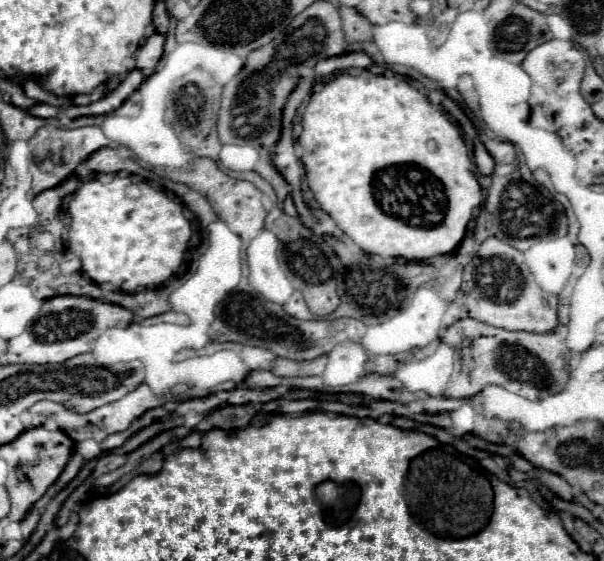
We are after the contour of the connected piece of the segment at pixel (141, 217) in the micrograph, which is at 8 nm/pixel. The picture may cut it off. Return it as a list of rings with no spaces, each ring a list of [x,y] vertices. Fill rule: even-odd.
[[[118,173],[115,174],[114,179],[106,183],[98,179],[84,181],[80,189],[72,193],[66,213],[70,215],[68,249],[80,257],[82,271],[94,283],[108,283],[126,293],[134,293],[138,287],[158,287],[172,273],[176,273],[192,235],[190,221],[184,217],[182,205],[178,201],[170,199],[164,191],[148,187],[146,181],[136,181],[136,177],[123,173],[119,173],[119,177]],[[126,185],[136,185],[138,197],[126,197]]]

